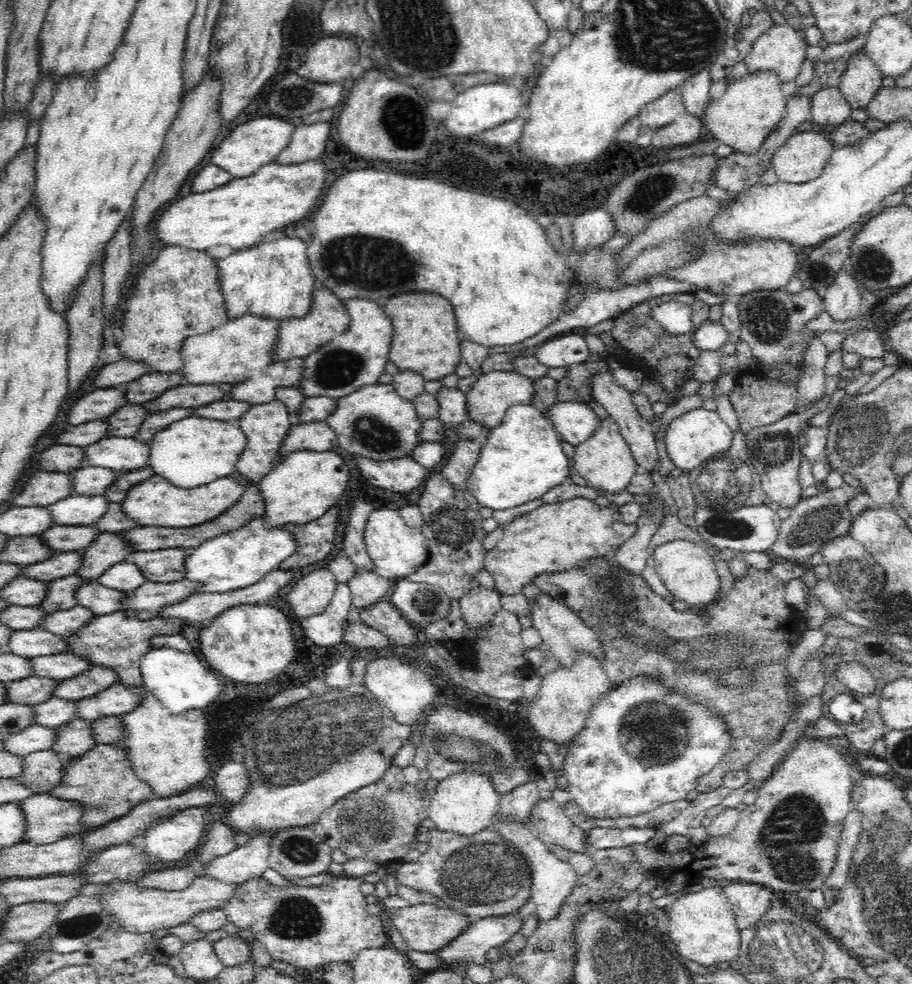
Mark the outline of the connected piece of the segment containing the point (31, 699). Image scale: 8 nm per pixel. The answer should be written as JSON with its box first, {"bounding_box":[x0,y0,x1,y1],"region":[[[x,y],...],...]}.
{"bounding_box":[6,675,58,708],"region":[[[35,675],[28,676],[24,680],[6,683],[6,687],[8,687],[8,703],[24,704],[33,708],[36,704],[42,704],[42,702],[56,697],[54,695],[56,684],[58,684],[58,681],[55,679]]]}

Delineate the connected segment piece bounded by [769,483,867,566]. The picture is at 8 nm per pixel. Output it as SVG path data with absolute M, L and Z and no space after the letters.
M844 483L834 489L822 488L820 493L813 498L804 498L795 504L788 518L781 520L777 539L769 552L782 556L791 563L799 563L807 566L811 556L821 550L829 540L849 534L849 528L854 517L850 514L847 502L856 494L866 494L867 491L858 491Z

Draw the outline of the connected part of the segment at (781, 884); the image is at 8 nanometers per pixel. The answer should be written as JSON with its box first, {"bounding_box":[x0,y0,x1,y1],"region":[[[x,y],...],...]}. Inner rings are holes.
{"bounding_box":[643,737,854,894],"region":[[[804,737],[804,740],[800,740],[786,758],[784,758],[784,762],[778,766],[773,775],[759,784],[758,788],[756,788],[757,798],[755,799],[754,804],[748,805],[745,811],[741,812],[739,822],[734,830],[726,834],[726,836],[722,836],[722,838],[708,836],[708,838],[704,840],[704,844],[702,844],[702,846],[692,844],[692,846],[687,849],[670,853],[670,860],[672,860],[670,864],[662,866],[654,871],[644,869],[643,875],[645,878],[650,878],[650,876],[652,876],[652,878],[654,878],[657,882],[656,886],[658,888],[665,888],[667,894],[676,894],[676,892],[682,892],[682,894],[684,894],[684,892],[686,892],[686,890],[690,890],[694,884],[700,884],[700,880],[702,880],[702,878],[714,878],[714,880],[718,881],[733,880],[734,882],[759,884],[769,888],[772,892],[778,890],[783,892],[798,892],[802,889],[809,891],[820,889],[824,880],[826,880],[826,877],[830,874],[830,871],[834,868],[835,862],[837,861],[837,842],[843,832],[844,820],[854,808],[853,802],[850,801],[850,793],[852,792],[854,785],[851,772],[852,764],[848,762],[848,758],[846,758],[846,751],[843,751],[838,746],[838,743],[831,744],[831,740],[807,740],[807,738]]]}

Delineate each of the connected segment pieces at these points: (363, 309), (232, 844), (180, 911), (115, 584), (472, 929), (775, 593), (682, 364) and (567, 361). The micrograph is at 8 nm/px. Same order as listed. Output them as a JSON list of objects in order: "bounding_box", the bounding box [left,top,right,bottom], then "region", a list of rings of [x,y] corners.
[{"bounding_box":[297,298,393,399],"region":[[[349,298],[343,303],[350,317],[348,328],[303,359],[304,370],[297,389],[306,397],[340,399],[360,387],[376,384],[390,361],[388,352],[393,339],[393,324],[383,311],[381,302],[367,298]]]},{"bounding_box":[196,819,236,866],"region":[[[218,819],[210,822],[208,830],[206,830],[206,842],[196,850],[203,866],[207,865],[214,857],[232,852],[236,848],[235,835],[234,831]]]},{"bounding_box":[99,876,237,933],"region":[[[206,876],[196,877],[188,888],[181,891],[164,891],[157,888],[140,887],[136,881],[113,880],[107,884],[104,894],[99,894],[102,908],[119,920],[124,930],[130,933],[154,933],[162,928],[172,928],[188,923],[198,912],[211,908],[220,909],[235,893],[237,885],[226,884]]]},{"bounding_box":[97,560,145,591],"region":[[[132,560],[122,561],[107,568],[98,578],[97,581],[112,590],[131,591],[141,587],[145,580],[142,572]]]},{"bounding_box":[437,910,521,966],"region":[[[514,910],[506,916],[488,916],[472,920],[467,929],[459,937],[443,949],[437,950],[445,966],[482,965],[486,959],[486,952],[490,948],[500,946],[508,941],[521,927],[519,910]]]},{"bounding_box":[533,557,805,793],"region":[[[604,557],[586,559],[581,564],[581,567],[577,569],[573,568],[567,571],[539,574],[533,578],[533,584],[536,584],[542,593],[549,593],[553,599],[566,605],[566,607],[576,613],[597,634],[598,640],[601,641],[603,648],[603,661],[601,663],[613,686],[624,684],[626,681],[636,678],[649,678],[650,681],[661,681],[671,692],[687,696],[689,701],[692,701],[694,705],[706,706],[715,716],[722,718],[722,721],[725,722],[729,729],[728,732],[731,732],[731,736],[733,736],[731,748],[711,772],[708,772],[708,774],[701,776],[697,780],[695,788],[699,793],[716,790],[719,786],[723,785],[723,778],[726,773],[732,770],[747,770],[749,765],[760,753],[770,749],[777,743],[783,736],[786,725],[792,721],[791,715],[793,714],[793,706],[791,706],[791,700],[795,696],[795,690],[793,689],[795,682],[787,674],[786,662],[787,657],[792,654],[793,649],[798,649],[801,644],[805,629],[805,620],[802,616],[798,616],[798,611],[792,609],[785,601],[785,582],[766,569],[756,569],[752,566],[748,566],[744,577],[735,580],[735,583],[727,592],[726,596],[720,597],[717,601],[710,604],[710,606],[707,606],[705,610],[692,609],[688,611],[678,611],[674,609],[671,602],[667,602],[664,597],[654,593],[644,577],[641,575],[632,575],[628,573],[628,571],[624,571],[614,560],[615,557],[611,559],[604,559]]]},{"bounding_box":[611,294,710,404],"region":[[[668,294],[663,296],[656,296],[625,310],[624,312],[619,313],[617,317],[613,319],[614,327],[611,329],[611,336],[615,339],[618,346],[625,349],[628,353],[628,361],[624,361],[623,363],[628,363],[638,370],[644,370],[645,380],[650,381],[650,383],[660,384],[666,391],[668,391],[668,395],[670,395],[670,399],[672,402],[670,404],[676,402],[678,398],[675,398],[675,392],[678,387],[681,387],[681,384],[684,384],[686,380],[691,379],[691,368],[696,364],[696,360],[698,360],[701,351],[694,347],[692,335],[688,334],[679,334],[674,335],[672,333],[668,333],[658,321],[654,320],[652,317],[652,309],[656,308],[656,306],[660,306],[660,304],[664,304],[665,302],[672,302],[674,300],[680,300],[682,303],[687,304],[691,308],[691,319],[693,322],[693,328],[697,329],[700,324],[702,324],[705,320],[709,318],[709,310],[710,306],[700,298],[697,298],[695,294]]]},{"bounding_box":[535,332,589,368],"region":[[[568,332],[538,347],[535,358],[548,368],[566,368],[584,363],[589,355],[585,337]]]}]

